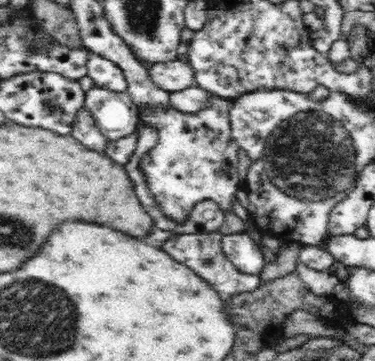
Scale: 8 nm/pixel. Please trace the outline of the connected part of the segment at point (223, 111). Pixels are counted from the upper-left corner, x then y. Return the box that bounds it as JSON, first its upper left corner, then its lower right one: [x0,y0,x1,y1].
[140,96,242,225]

